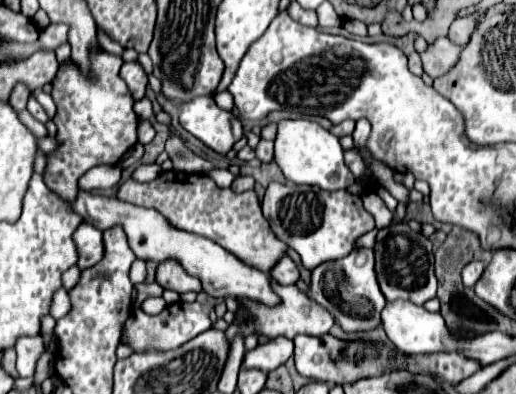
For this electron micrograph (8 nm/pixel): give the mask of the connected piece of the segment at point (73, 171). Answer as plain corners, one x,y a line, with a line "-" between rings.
90,47
90,71
82,73
70,59
58,67
52,79
52,99
56,103
56,151
46,155
44,183
60,199
72,203
78,195
78,179
96,165
116,165
122,155
138,141
138,117
132,109
134,99
120,77
122,57

